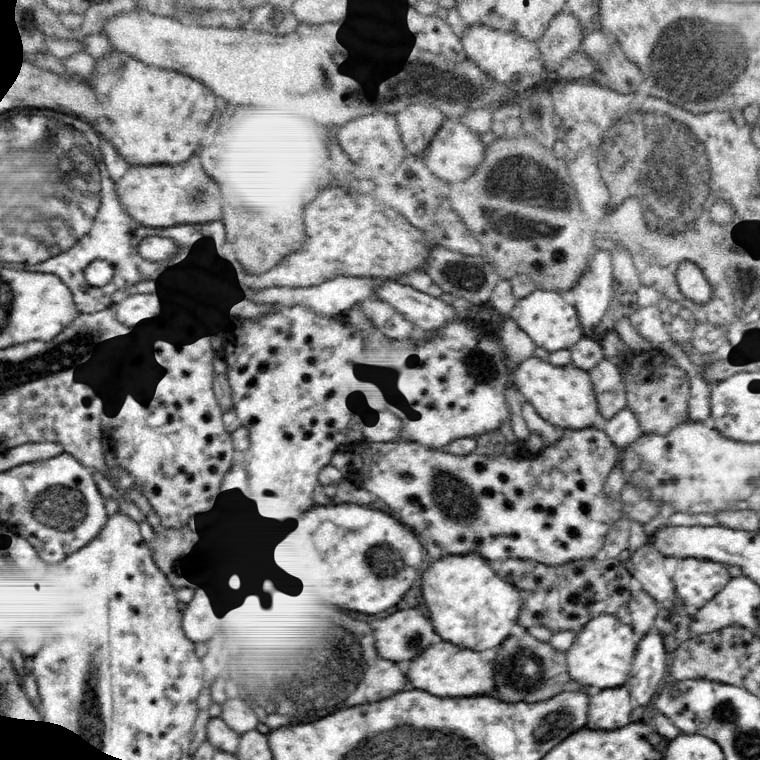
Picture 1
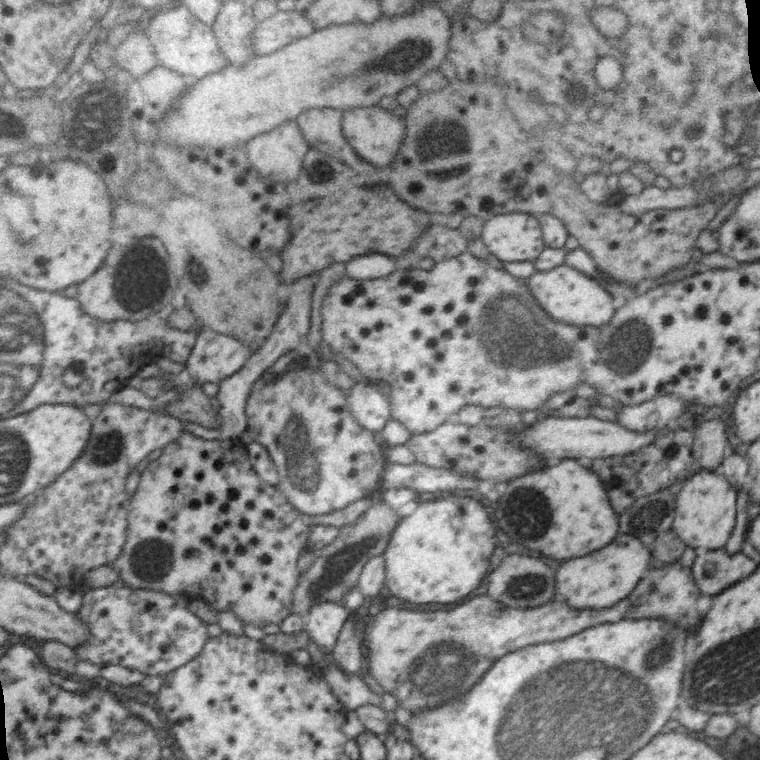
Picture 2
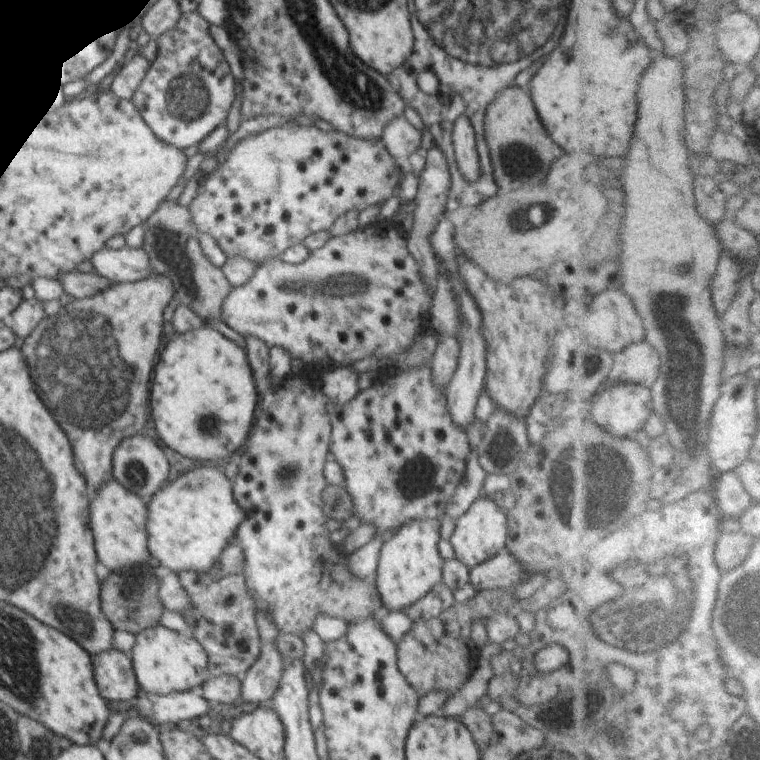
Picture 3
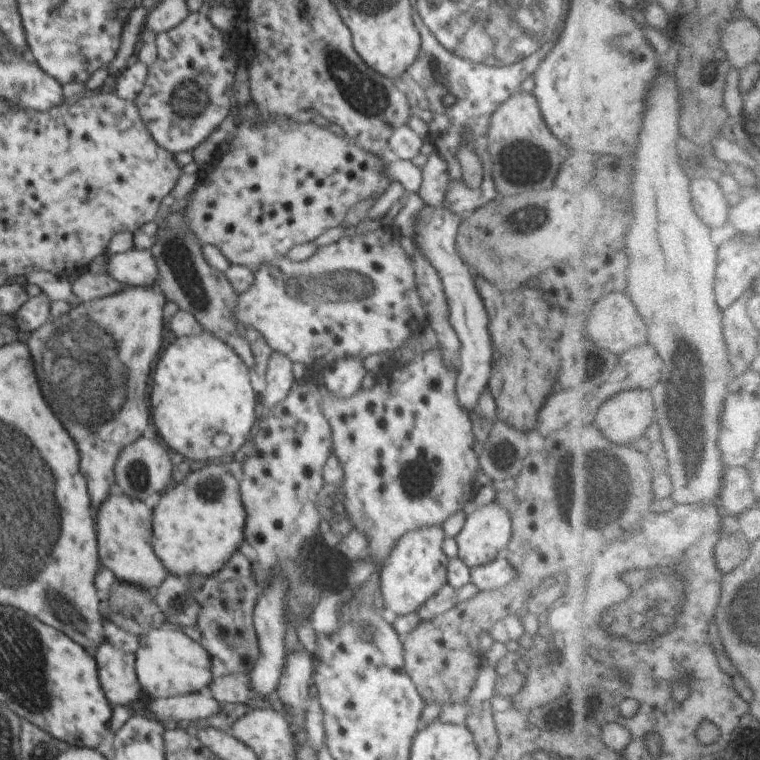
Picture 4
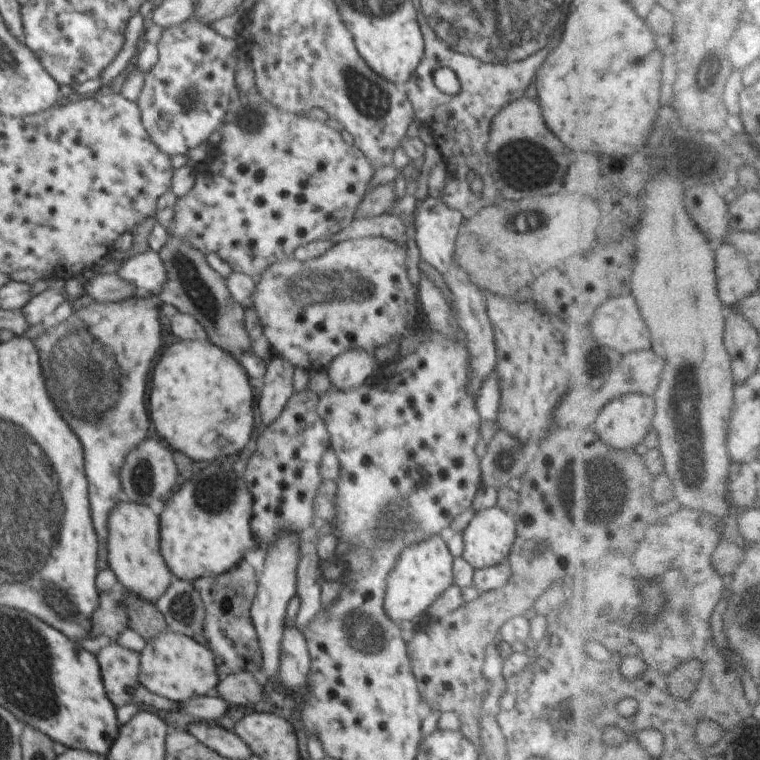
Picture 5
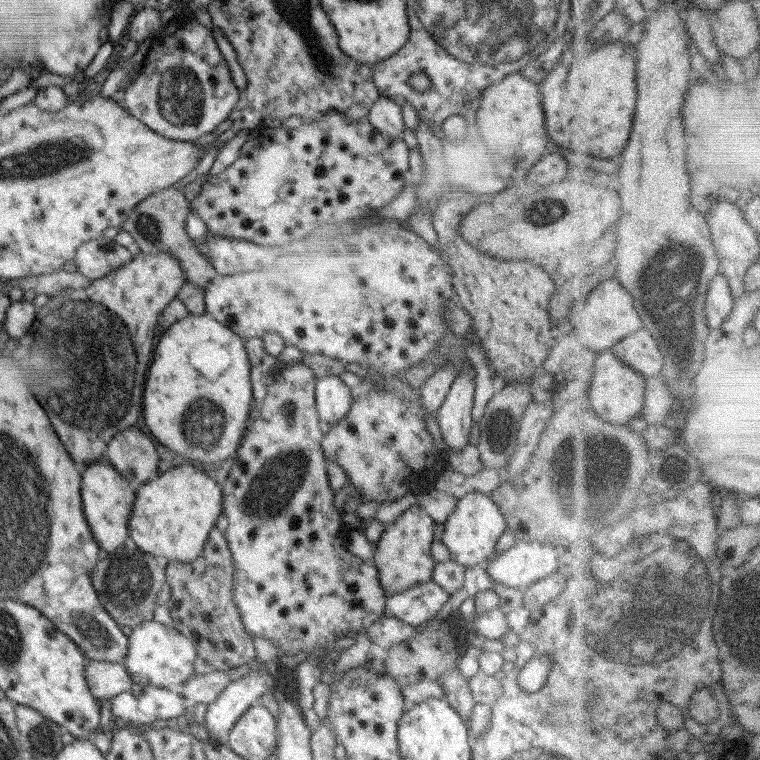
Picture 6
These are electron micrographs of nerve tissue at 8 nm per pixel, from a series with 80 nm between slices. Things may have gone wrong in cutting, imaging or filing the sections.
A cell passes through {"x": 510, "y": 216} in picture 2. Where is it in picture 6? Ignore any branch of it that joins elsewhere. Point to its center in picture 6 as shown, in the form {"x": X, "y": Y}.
{"x": 471, "y": 534}

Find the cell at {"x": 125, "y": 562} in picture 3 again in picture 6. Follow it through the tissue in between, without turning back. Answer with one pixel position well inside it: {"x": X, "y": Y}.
{"x": 108, "y": 499}

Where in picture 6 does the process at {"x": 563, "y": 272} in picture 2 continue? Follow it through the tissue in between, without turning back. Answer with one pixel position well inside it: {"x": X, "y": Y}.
{"x": 404, "y": 558}

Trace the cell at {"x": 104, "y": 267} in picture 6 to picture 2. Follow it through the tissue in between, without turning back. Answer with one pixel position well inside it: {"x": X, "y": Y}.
{"x": 326, "y": 618}

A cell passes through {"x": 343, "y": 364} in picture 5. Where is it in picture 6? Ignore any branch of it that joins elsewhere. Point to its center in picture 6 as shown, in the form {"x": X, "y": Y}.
{"x": 334, "y": 399}

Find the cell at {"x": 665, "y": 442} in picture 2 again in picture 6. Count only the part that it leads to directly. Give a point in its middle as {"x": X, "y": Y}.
{"x": 201, "y": 602}

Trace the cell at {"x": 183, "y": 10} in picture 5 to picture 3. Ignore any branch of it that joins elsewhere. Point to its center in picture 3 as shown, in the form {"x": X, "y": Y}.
{"x": 160, "y": 18}

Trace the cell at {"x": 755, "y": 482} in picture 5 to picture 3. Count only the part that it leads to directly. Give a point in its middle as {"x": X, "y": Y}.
{"x": 735, "y": 502}

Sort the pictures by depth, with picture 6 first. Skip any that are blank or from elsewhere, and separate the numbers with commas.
6, 1, 3, 4, 5, 2

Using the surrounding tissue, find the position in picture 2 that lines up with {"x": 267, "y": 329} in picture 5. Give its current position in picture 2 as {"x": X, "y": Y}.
{"x": 354, "y": 501}

